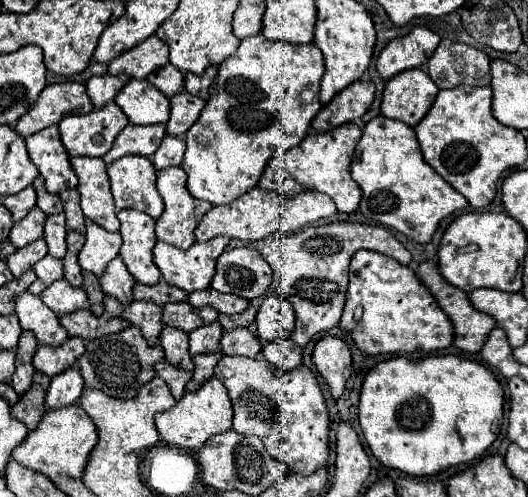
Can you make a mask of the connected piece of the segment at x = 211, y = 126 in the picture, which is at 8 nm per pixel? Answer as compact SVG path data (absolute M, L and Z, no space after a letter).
M255 34L255 36L249 36L249 38L243 38L239 48L227 58L221 62L219 66L219 72L211 84L211 94L209 94L209 102L207 106L201 110L201 116L197 118L197 122L187 130L185 134L185 142L187 142L187 152L185 152L185 158L183 158L183 170L187 172L187 190L191 192L191 196L199 198L199 200L209 200L211 204L229 204L233 202L235 198L239 198L241 194L253 190L257 184L259 184L259 178L263 174L263 168L267 164L267 160L277 154L277 152L285 152L289 148L295 148L309 132L309 126L311 126L311 120L313 116L317 116L317 112L321 110L321 102L319 102L319 82L321 82L321 76L323 76L323 54L321 50L315 46L315 44L289 44L289 42L271 42L267 40L263 34Z

